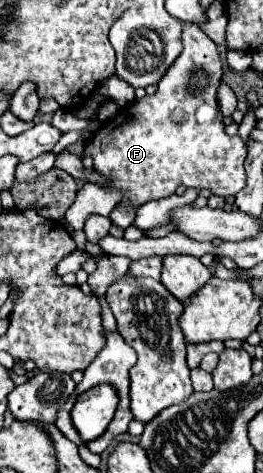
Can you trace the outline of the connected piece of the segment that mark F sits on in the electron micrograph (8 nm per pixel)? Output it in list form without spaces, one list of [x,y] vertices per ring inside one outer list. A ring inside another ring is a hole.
[[[183,24],[181,34],[183,50],[179,58],[169,66],[165,76],[159,80],[159,88],[153,96],[145,96],[135,100],[131,106],[123,108],[113,120],[101,124],[101,128],[93,134],[87,142],[81,158],[93,158],[93,168],[109,180],[103,184],[105,190],[123,190],[121,204],[129,204],[139,208],[151,200],[167,198],[175,194],[179,186],[197,188],[197,190],[211,190],[215,196],[235,196],[245,186],[245,170],[243,162],[247,156],[245,142],[241,136],[229,136],[225,132],[223,114],[217,104],[217,90],[223,78],[223,64],[217,52],[215,42],[197,26],[197,24]]]

